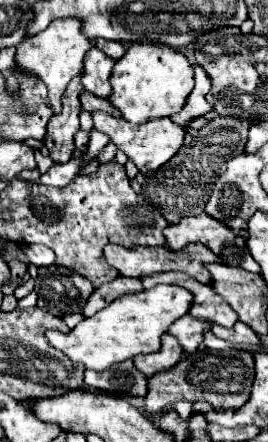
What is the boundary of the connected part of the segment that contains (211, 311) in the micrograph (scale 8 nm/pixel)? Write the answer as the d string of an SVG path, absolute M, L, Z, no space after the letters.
M161 272L159 276L157 276L157 282L177 284L177 286L181 286L193 294L193 304L189 310L189 314L193 318L209 320L213 324L221 324L227 328L231 328L237 322L237 314L231 310L231 306L221 296L211 292L211 288L207 284L201 284L193 278L181 280L181 274L175 274L175 272Z

